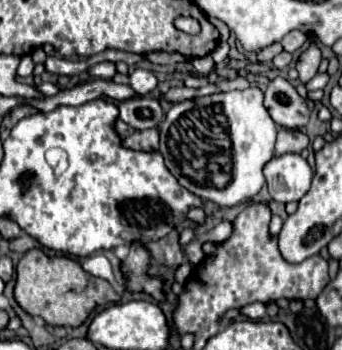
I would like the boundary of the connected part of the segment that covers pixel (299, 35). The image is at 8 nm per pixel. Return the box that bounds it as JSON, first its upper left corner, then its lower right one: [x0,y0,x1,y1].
[281,31,309,53]

